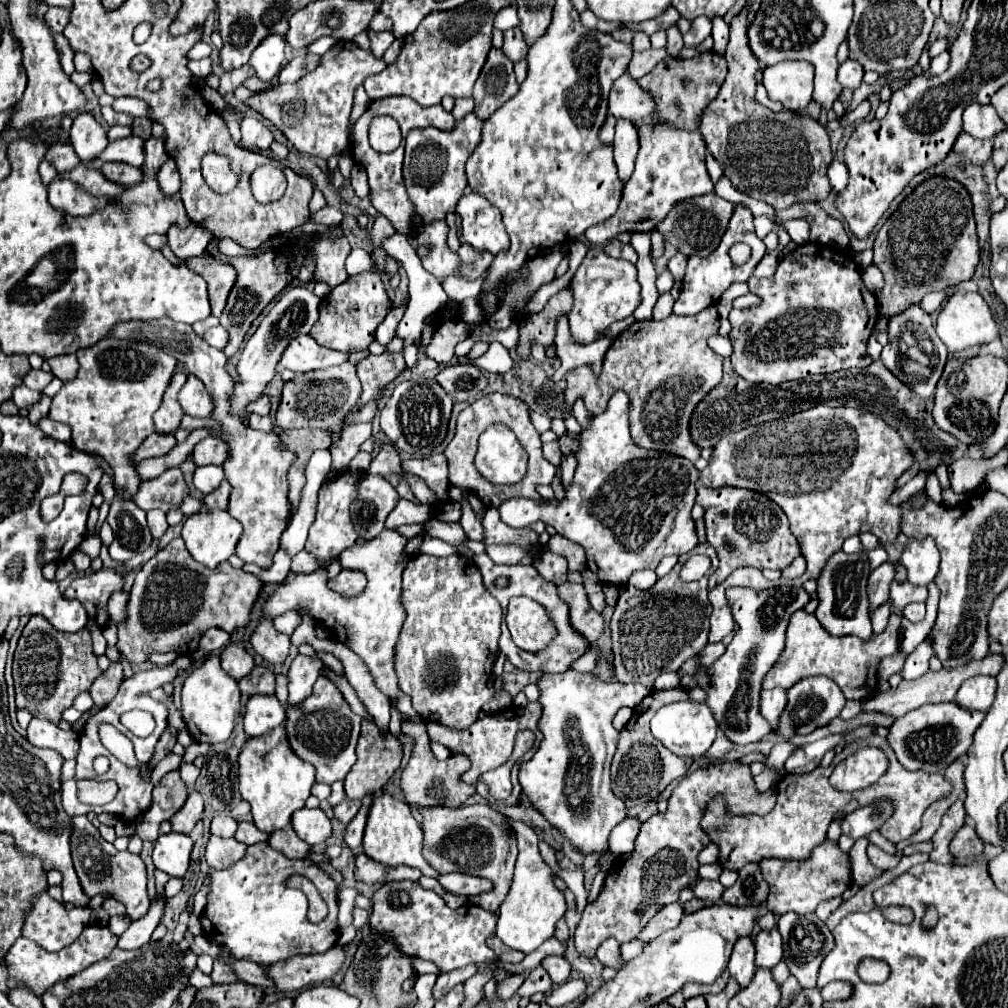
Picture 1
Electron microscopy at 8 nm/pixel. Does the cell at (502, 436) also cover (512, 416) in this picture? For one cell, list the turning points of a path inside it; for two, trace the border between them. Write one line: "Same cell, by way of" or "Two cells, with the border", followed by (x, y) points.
Two cells, with the border (527, 468), (528, 454), (526, 450), (518, 443), (518, 438), (514, 431), (503, 423), (490, 425), (480, 435), (475, 456)

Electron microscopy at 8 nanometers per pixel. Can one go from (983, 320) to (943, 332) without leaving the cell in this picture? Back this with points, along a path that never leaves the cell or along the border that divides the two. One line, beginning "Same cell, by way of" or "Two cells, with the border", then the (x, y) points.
Same cell, by way of (963, 322)

